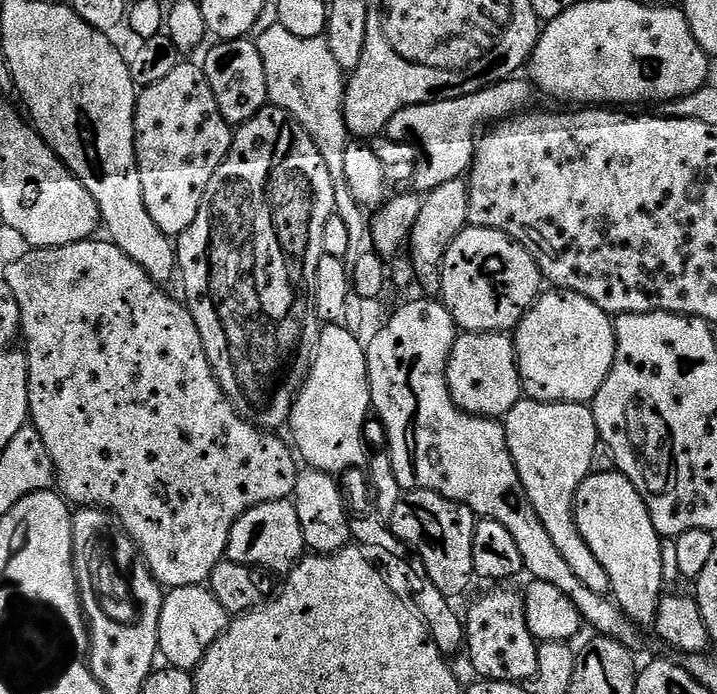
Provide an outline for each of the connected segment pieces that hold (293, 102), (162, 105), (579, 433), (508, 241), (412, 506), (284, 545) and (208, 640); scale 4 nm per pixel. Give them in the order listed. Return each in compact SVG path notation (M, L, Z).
M278 23L262 34L255 41L255 45L262 54L269 101L275 107L289 112L311 134L318 146L318 154L322 154L326 162L326 170L330 170L330 178L334 182L334 215L342 218L346 230L349 231L349 249L342 258L347 265L348 276L352 277L359 258L375 251L375 248L369 213L364 205L356 200L347 185L345 157L350 133L344 117L346 72L340 68L324 36L298 38L298 34L290 34L290 30Z
M181 62L178 66L174 66L174 71L167 78L162 78L162 82L154 82L149 88L143 89L137 95L136 161L138 162L138 170L142 178L142 198L146 202L146 210L150 210L150 218L154 218L154 226L158 226L158 230L162 230L162 234L166 234L170 238L178 238L188 229L190 222L194 222L194 218L198 218L198 206L202 206L202 198L206 194L206 186L210 186L210 178L214 178L218 166L222 166L222 162L228 157L233 135L233 125L228 124L226 118L222 118L222 110L218 110L218 102L214 98L214 90L210 90L210 82L199 63L188 64L188 62Z
M522 398L508 411L508 415L503 417L502 423L508 449L518 470L518 478L522 478L522 486L538 518L542 518L542 526L546 526L546 534L550 534L558 554L562 554L562 559L569 564L570 570L574 570L578 582L582 582L586 590L594 590L594 594L608 596L612 590L610 574L606 574L602 562L594 558L594 550L586 546L586 538L582 538L576 525L576 495L584 479L593 471L592 459L596 456L596 448L598 449L596 423L591 407L587 404L547 404L541 400Z
M463 228L450 242L450 250L446 250L446 258L440 267L440 296L445 308L454 318L457 329L464 332L502 332L511 333L520 324L532 303L542 291L540 267L534 258L517 240L512 240L506 233L489 228Z
M418 490L401 495L390 517L390 527L393 534L420 557L426 566L426 574L430 574L430 582L434 582L434 586L438 586L444 596L457 598L474 581L472 551L477 519L476 513L464 504L437 492Z
M286 499L256 505L242 513L232 527L226 556L234 562L259 568L269 574L287 574L300 563L305 552L300 509L291 499Z
M207 587L173 588L165 595L158 622L159 655L163 659L165 656L171 667L191 673L199 668L208 647L227 630L229 623L228 611Z

